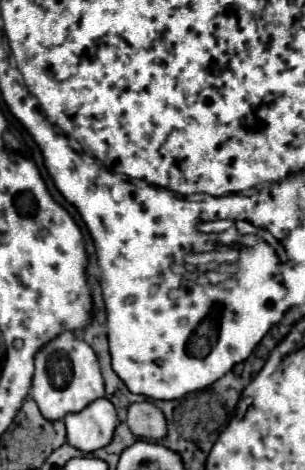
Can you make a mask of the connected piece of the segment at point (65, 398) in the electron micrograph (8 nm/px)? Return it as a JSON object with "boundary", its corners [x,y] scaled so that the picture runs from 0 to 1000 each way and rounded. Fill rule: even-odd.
{"boundary":[[[203,706],[144,732],[111,762],[111,800],[98,843],[118,851],[131,877],[157,894],[203,894],[223,877],[262,877],[302,851],[341,843],[341,809],[308,745],[249,715],[249,706]]]}

